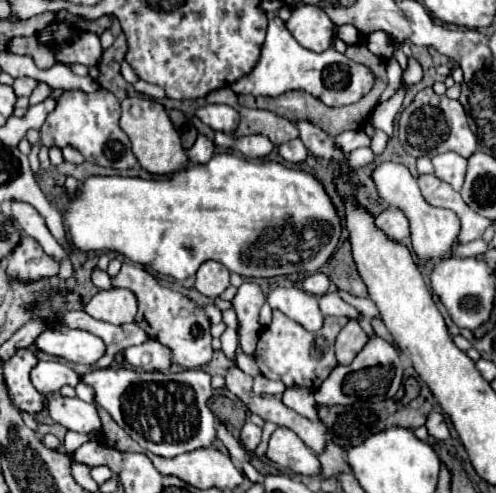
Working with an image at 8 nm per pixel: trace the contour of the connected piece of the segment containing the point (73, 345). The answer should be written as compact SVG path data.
M51 324L49 330L35 340L35 344L45 354L61 356L77 364L95 364L101 356L105 356L105 342L101 342L101 338L61 324Z

